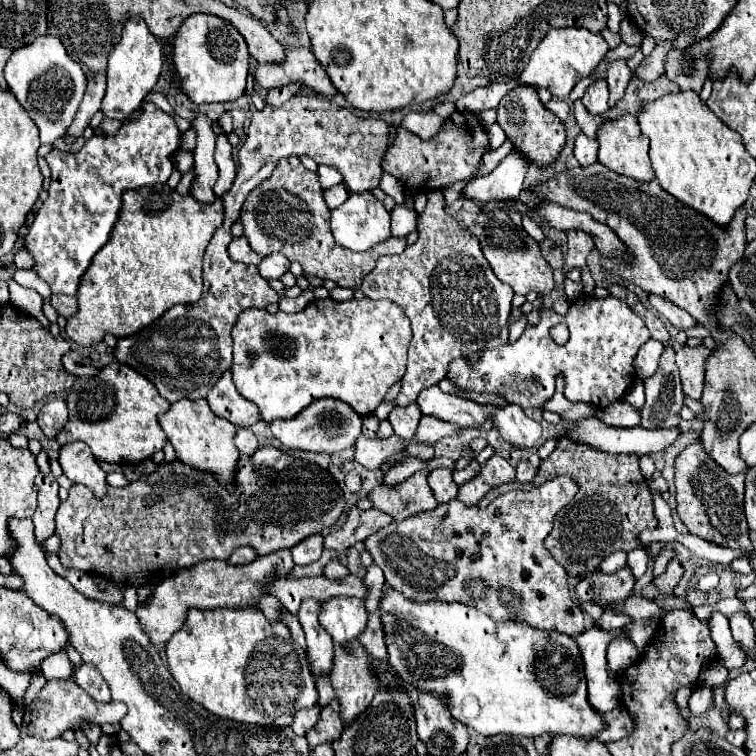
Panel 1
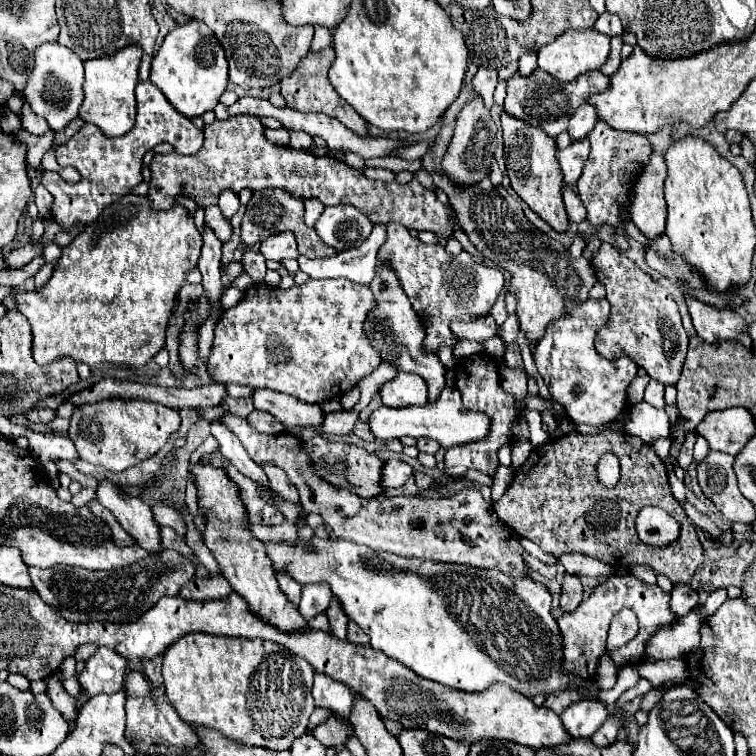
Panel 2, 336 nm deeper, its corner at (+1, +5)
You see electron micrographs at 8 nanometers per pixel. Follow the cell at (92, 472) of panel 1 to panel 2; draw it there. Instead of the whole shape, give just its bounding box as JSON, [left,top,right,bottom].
[96,480,162,554]

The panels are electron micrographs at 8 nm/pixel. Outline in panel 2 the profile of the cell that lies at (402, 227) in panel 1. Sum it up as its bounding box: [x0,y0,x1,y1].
[298,226,386,284]

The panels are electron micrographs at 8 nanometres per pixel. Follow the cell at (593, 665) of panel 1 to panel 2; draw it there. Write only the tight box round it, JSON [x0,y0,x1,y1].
[562,700,606,738]

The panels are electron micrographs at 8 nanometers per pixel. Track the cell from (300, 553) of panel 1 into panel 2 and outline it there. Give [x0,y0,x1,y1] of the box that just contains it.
[278,574,300,606]

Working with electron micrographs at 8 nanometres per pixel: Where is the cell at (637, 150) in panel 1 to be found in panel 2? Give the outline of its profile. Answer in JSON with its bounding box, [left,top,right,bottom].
[630,152,668,240]

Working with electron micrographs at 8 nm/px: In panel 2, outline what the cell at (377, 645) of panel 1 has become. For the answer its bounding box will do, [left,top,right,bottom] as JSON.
[348,622,368,646]

